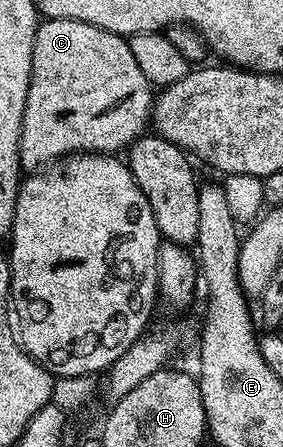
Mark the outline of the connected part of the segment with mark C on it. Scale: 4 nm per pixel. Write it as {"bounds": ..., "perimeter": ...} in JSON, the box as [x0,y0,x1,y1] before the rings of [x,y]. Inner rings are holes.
{"bounds":[20,19,154,173],"perimeter":[[[44,19],[34,37],[20,166],[36,173],[77,153],[123,152],[145,134],[153,102],[154,88],[135,63],[125,36],[73,19]],[[119,103],[124,107],[116,107]]]}

